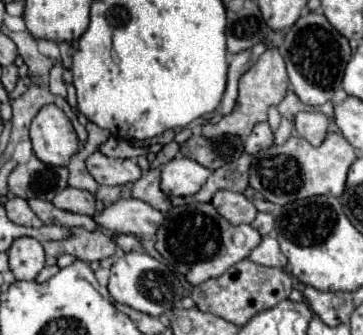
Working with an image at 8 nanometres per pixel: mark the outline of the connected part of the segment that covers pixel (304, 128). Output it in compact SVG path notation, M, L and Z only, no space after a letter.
M313 111L313 113L299 113L295 127L299 131L299 137L307 139L311 145L317 147L327 135L327 125L329 125L329 119L323 113Z

